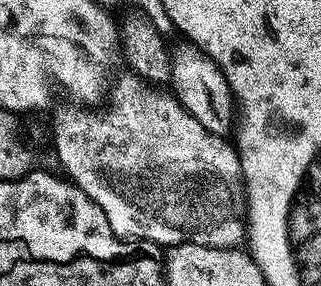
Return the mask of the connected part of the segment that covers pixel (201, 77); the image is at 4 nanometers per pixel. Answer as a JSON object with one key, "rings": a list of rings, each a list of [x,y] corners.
{"rings":[[[193,46],[185,47],[176,48],[170,61],[172,95],[184,106],[184,110],[188,110],[188,114],[192,114],[192,118],[196,118],[200,126],[204,126],[204,130],[217,136],[229,137],[236,128],[234,91],[228,86],[224,74],[208,57]]]}

